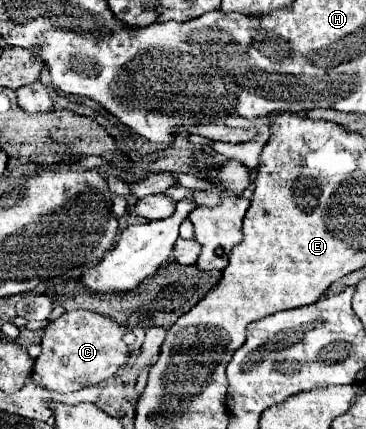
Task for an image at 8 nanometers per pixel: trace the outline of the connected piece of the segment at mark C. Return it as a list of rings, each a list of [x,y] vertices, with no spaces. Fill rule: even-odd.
[[[70,311],[50,321],[44,329],[42,353],[34,363],[34,373],[40,377],[40,385],[44,389],[68,393],[114,377],[124,365],[124,359],[128,359],[128,347],[122,339],[126,333],[128,327],[112,323],[112,319],[92,311]]]

